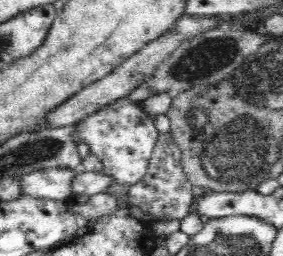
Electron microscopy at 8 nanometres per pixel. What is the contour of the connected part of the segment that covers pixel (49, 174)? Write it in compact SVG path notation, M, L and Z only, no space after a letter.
M43 170L23 174L16 180L20 187L20 196L33 199L54 199L55 201L71 200L70 183L73 170Z

